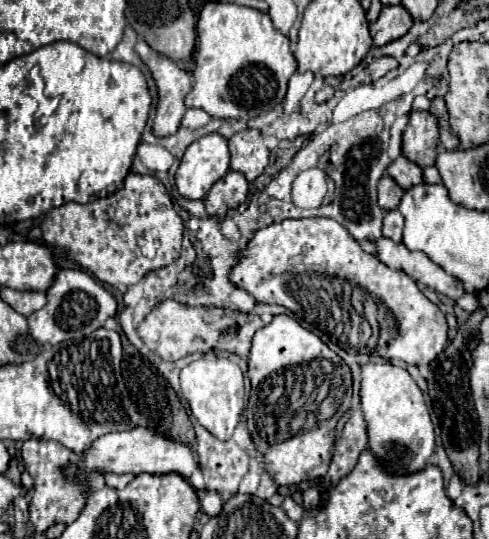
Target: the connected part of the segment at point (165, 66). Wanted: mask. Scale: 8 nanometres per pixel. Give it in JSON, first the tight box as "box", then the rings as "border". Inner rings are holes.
{"box":[136,40,192,136],"border":[[[138,40],[136,52],[142,58],[142,62],[150,68],[160,92],[158,112],[154,120],[154,134],[172,136],[176,134],[184,118],[186,112],[184,98],[192,88],[192,78],[186,70],[180,70],[180,66],[174,60],[154,52],[144,40]]]}

